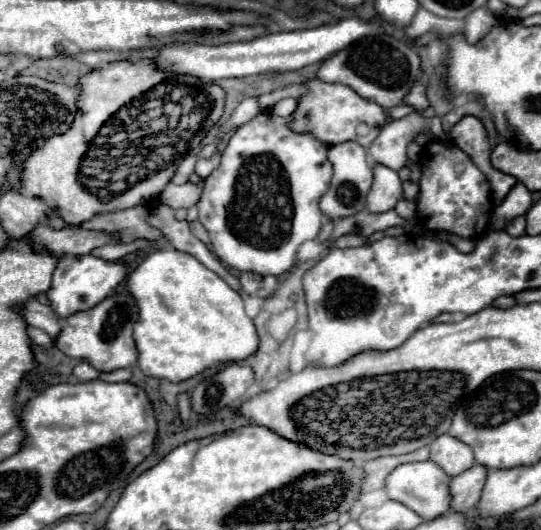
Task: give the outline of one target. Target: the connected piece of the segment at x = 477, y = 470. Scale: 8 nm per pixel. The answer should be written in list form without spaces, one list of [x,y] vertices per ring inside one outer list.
[[[474,465],[466,469],[464,473],[452,477],[450,481],[450,511],[466,513],[476,507],[476,501],[480,499],[480,489],[484,487],[486,469],[480,465]]]

